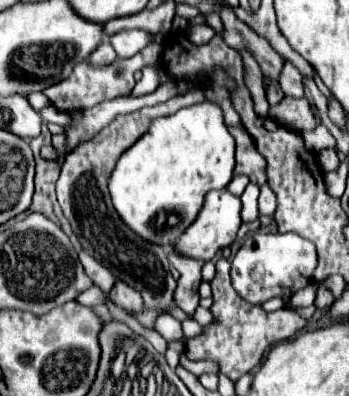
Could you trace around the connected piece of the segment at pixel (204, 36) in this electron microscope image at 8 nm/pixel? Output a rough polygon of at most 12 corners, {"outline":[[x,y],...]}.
{"outline":[[206,23],[191,26],[188,29],[192,43],[210,41],[216,31]]}

